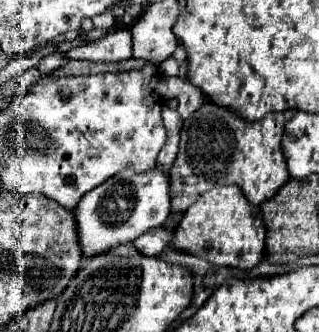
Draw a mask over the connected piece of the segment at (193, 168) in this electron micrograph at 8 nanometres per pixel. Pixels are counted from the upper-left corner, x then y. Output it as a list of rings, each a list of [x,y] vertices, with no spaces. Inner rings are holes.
[[[204,102],[200,110],[190,116],[182,126],[180,150],[170,168],[172,174],[172,210],[184,212],[214,184],[236,184],[242,188],[252,204],[260,204],[274,196],[278,188],[290,178],[286,158],[282,154],[282,134],[286,126],[286,114],[266,114],[262,120],[248,122],[238,118],[234,110]]]

